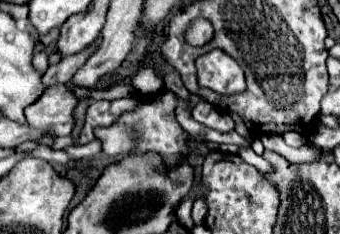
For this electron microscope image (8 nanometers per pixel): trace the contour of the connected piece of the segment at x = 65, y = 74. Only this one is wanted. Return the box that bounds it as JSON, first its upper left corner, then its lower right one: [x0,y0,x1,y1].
[42,41,98,87]

